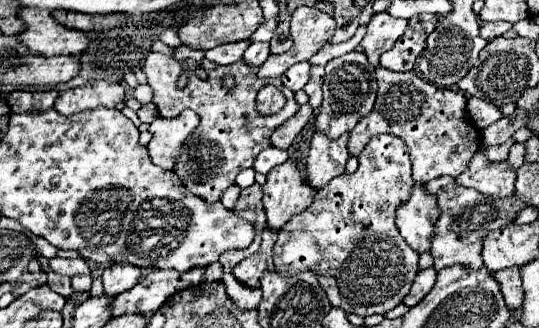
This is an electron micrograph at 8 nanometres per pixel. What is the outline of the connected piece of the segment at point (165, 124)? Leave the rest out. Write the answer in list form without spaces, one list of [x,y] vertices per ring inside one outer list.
[[[185,110],[173,120],[155,118],[151,122],[149,132],[153,134],[151,142],[147,144],[153,164],[161,168],[175,168],[175,160],[179,158],[179,148],[183,146],[183,140],[193,132],[193,128],[199,124],[199,116],[191,110]]]

